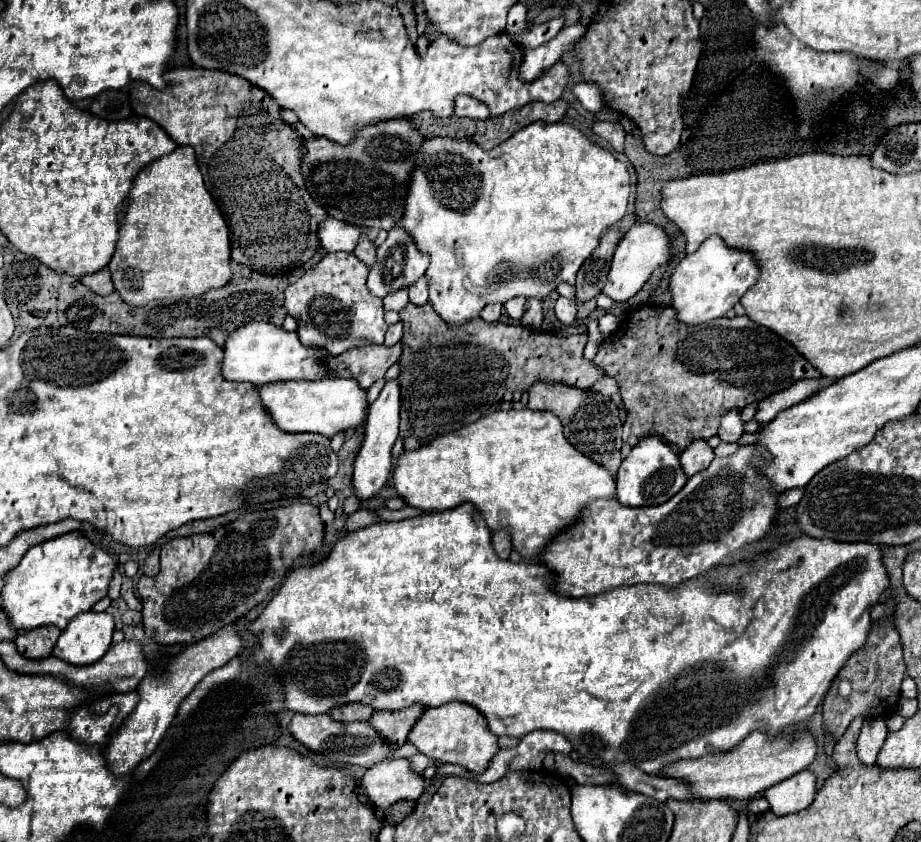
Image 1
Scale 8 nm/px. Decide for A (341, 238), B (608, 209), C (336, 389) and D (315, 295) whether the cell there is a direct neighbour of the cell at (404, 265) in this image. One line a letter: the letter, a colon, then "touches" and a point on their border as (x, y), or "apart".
A: apart
B: touches (416, 247)
C: apart
D: touches (368, 287)

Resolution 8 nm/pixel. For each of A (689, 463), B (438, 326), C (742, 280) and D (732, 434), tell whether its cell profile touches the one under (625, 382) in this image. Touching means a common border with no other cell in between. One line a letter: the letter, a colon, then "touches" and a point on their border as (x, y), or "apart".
A: touches (692, 442)
B: touches (598, 367)
C: touches (689, 324)
D: touches (724, 415)

